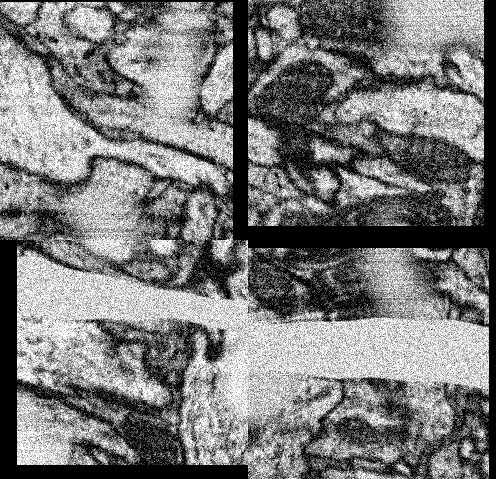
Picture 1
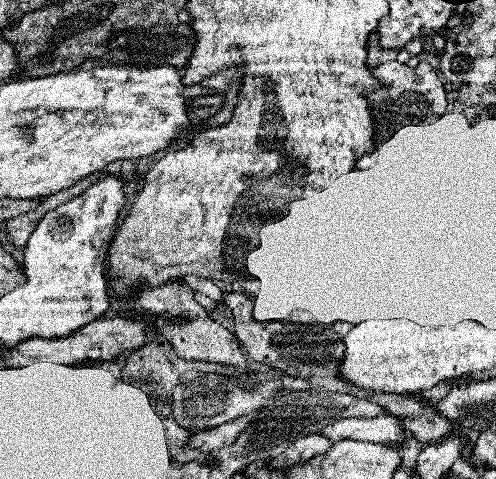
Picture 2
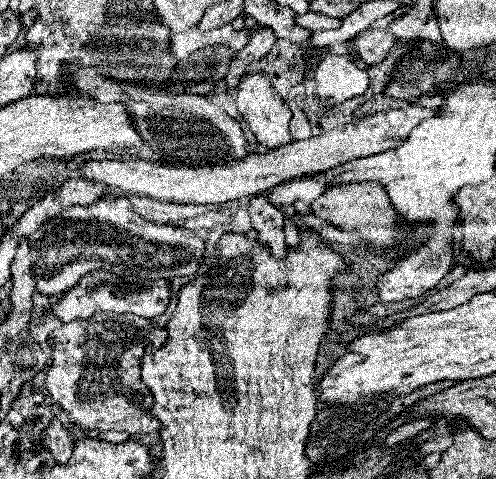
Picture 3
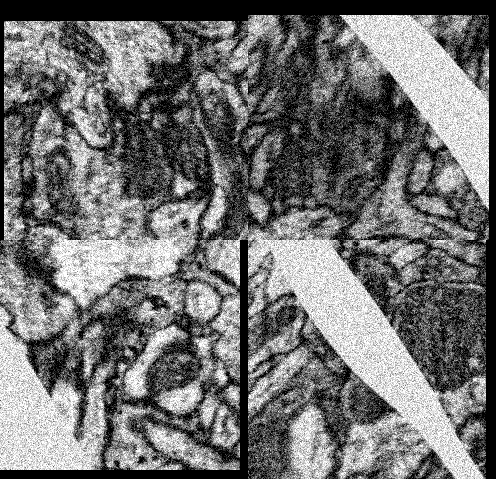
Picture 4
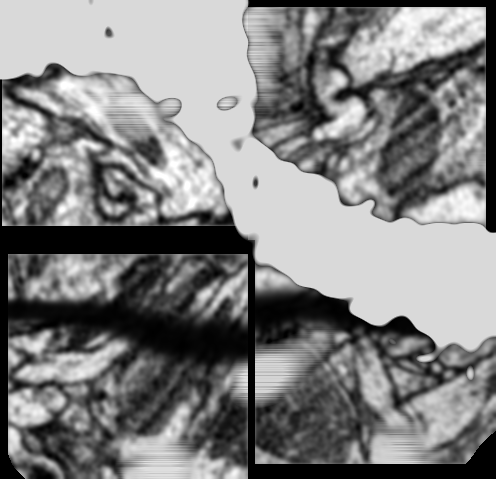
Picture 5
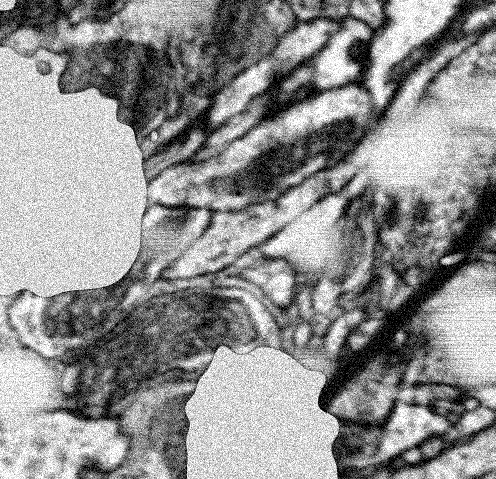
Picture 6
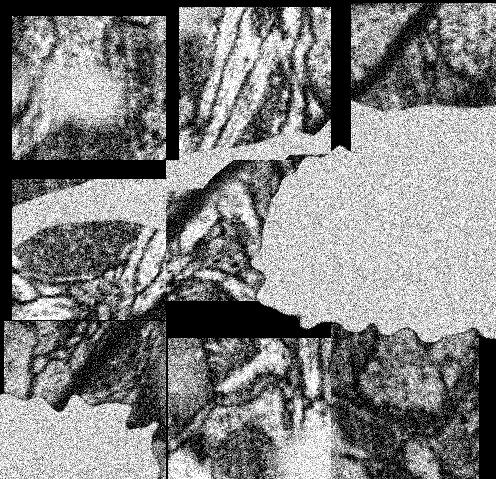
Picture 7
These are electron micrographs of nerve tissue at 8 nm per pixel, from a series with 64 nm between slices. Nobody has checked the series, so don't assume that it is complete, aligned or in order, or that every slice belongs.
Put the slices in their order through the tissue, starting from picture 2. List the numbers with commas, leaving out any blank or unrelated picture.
2, 3, 1, 4, 5, 7, 6

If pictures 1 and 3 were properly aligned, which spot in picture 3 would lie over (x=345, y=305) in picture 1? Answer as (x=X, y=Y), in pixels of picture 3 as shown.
(x=157, y=326)

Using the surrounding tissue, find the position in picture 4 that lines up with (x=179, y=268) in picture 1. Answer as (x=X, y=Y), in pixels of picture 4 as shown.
(x=421, y=193)

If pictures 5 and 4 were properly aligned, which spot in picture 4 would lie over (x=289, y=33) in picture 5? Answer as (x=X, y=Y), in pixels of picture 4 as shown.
(x=304, y=93)

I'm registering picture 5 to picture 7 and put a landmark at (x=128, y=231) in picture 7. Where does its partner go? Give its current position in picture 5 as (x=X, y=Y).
(x=273, y=342)

